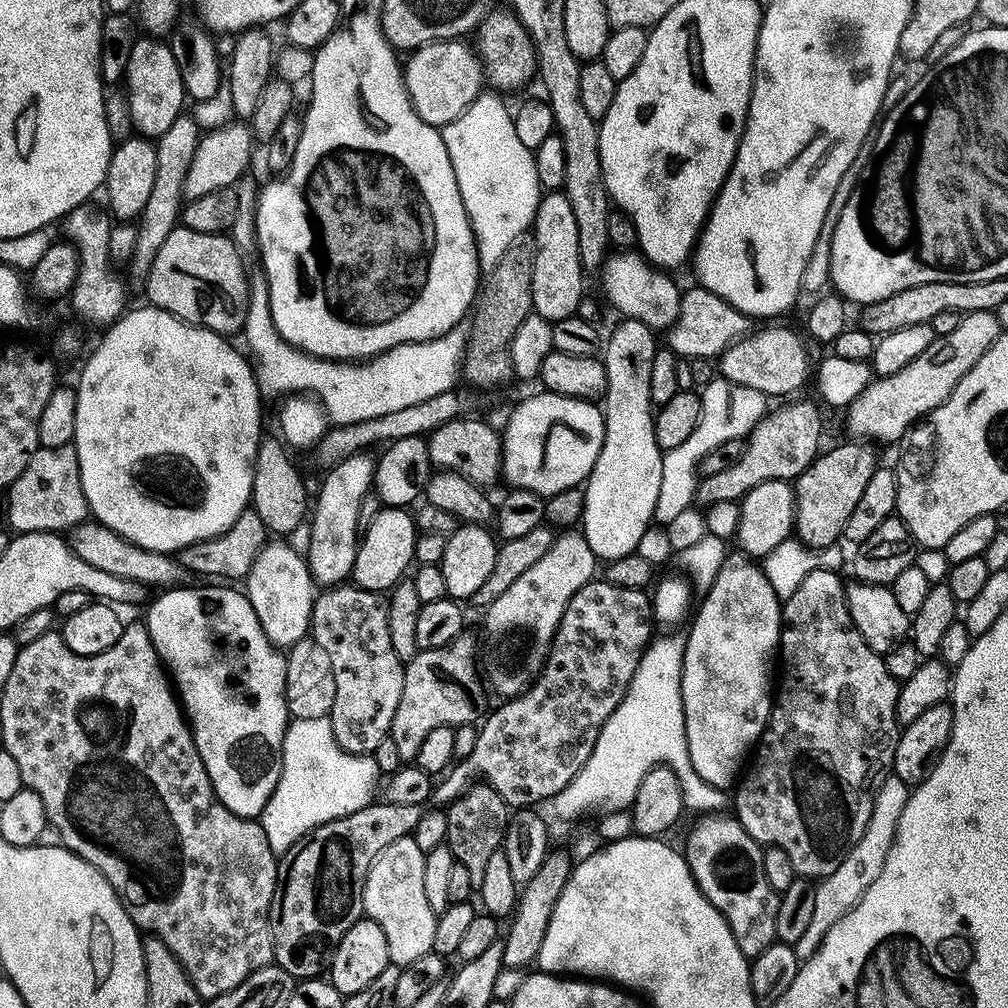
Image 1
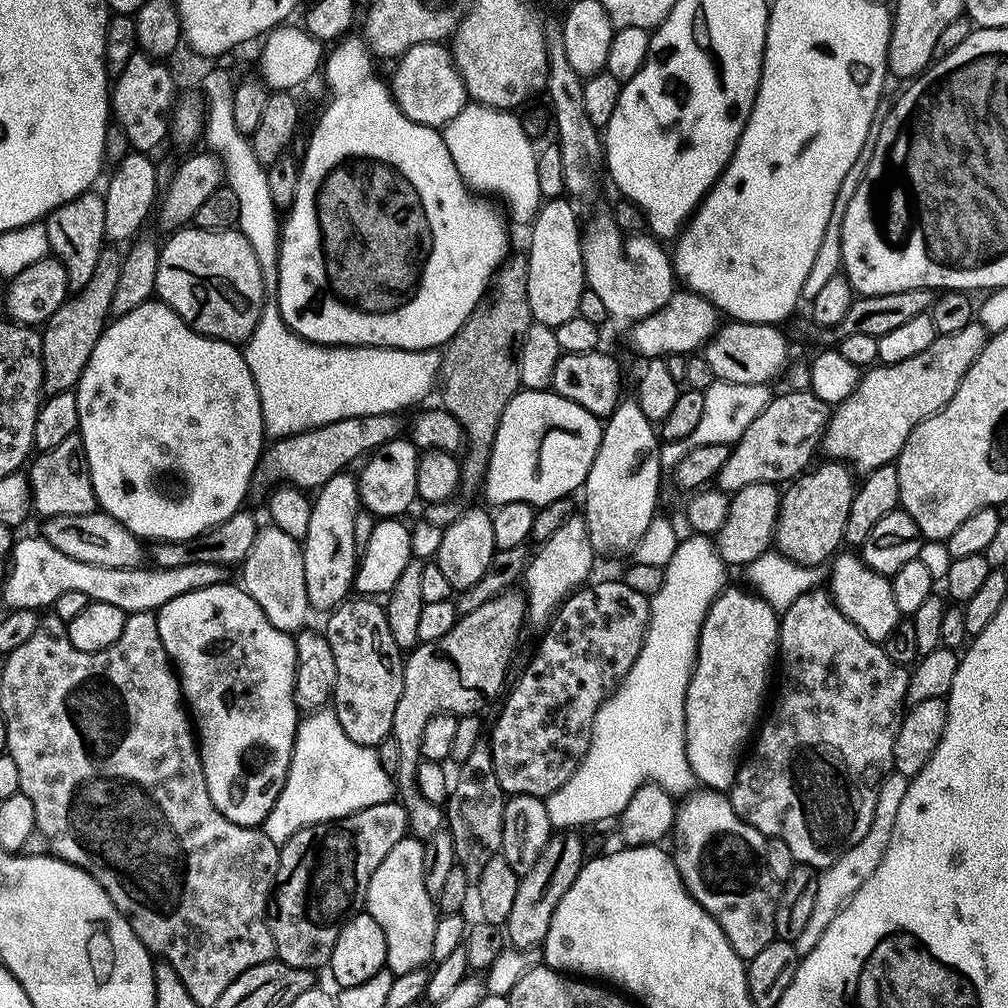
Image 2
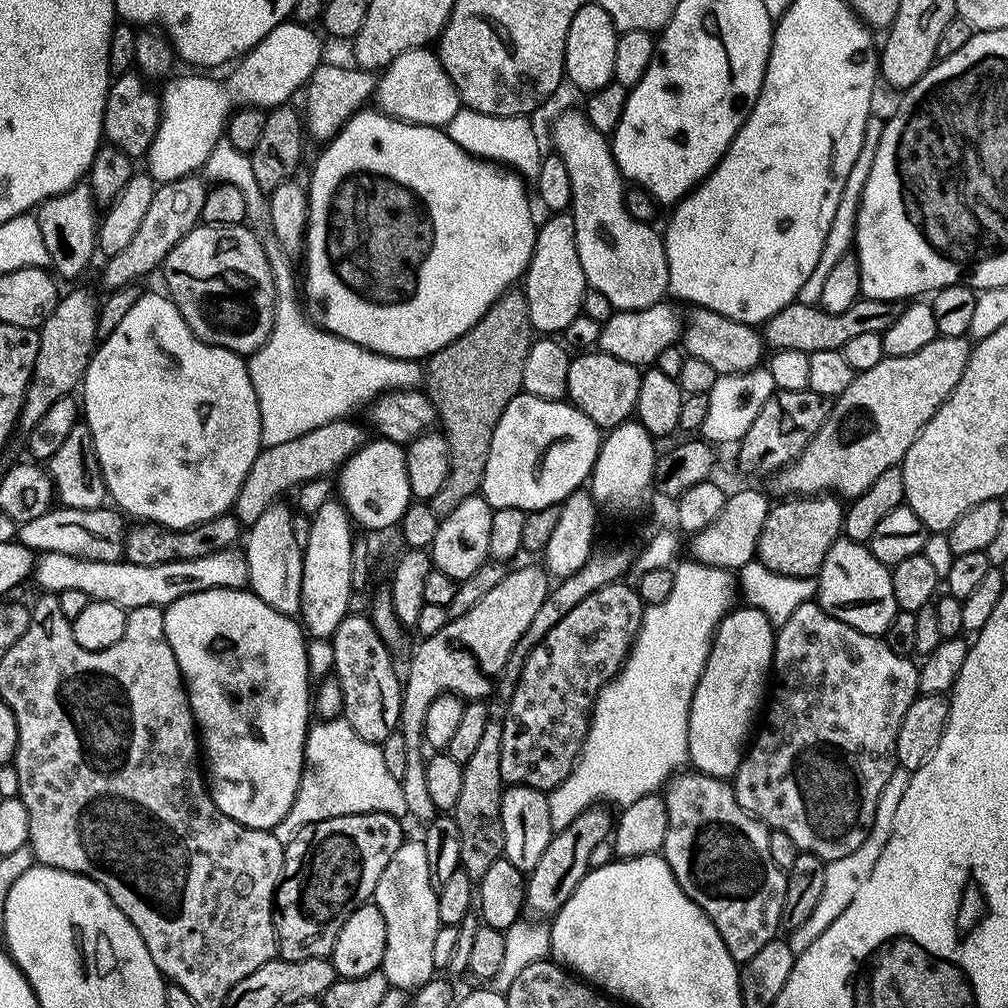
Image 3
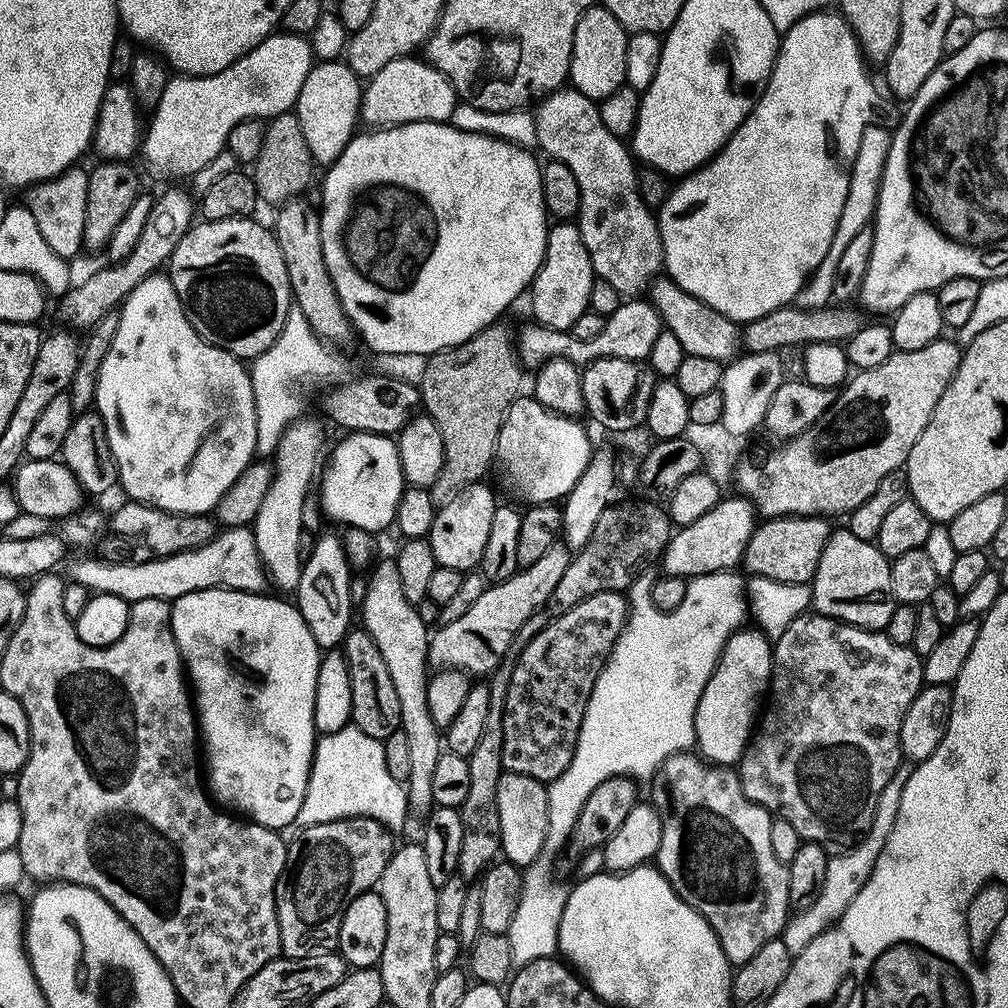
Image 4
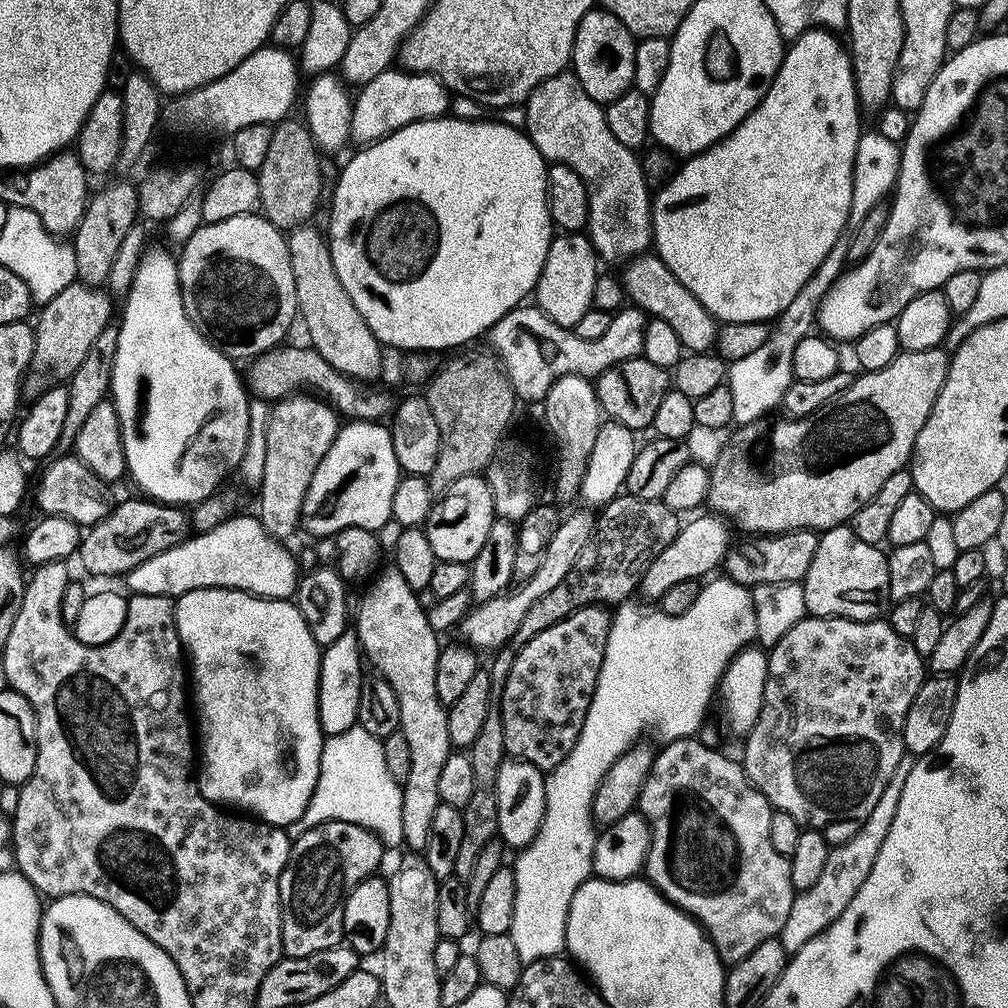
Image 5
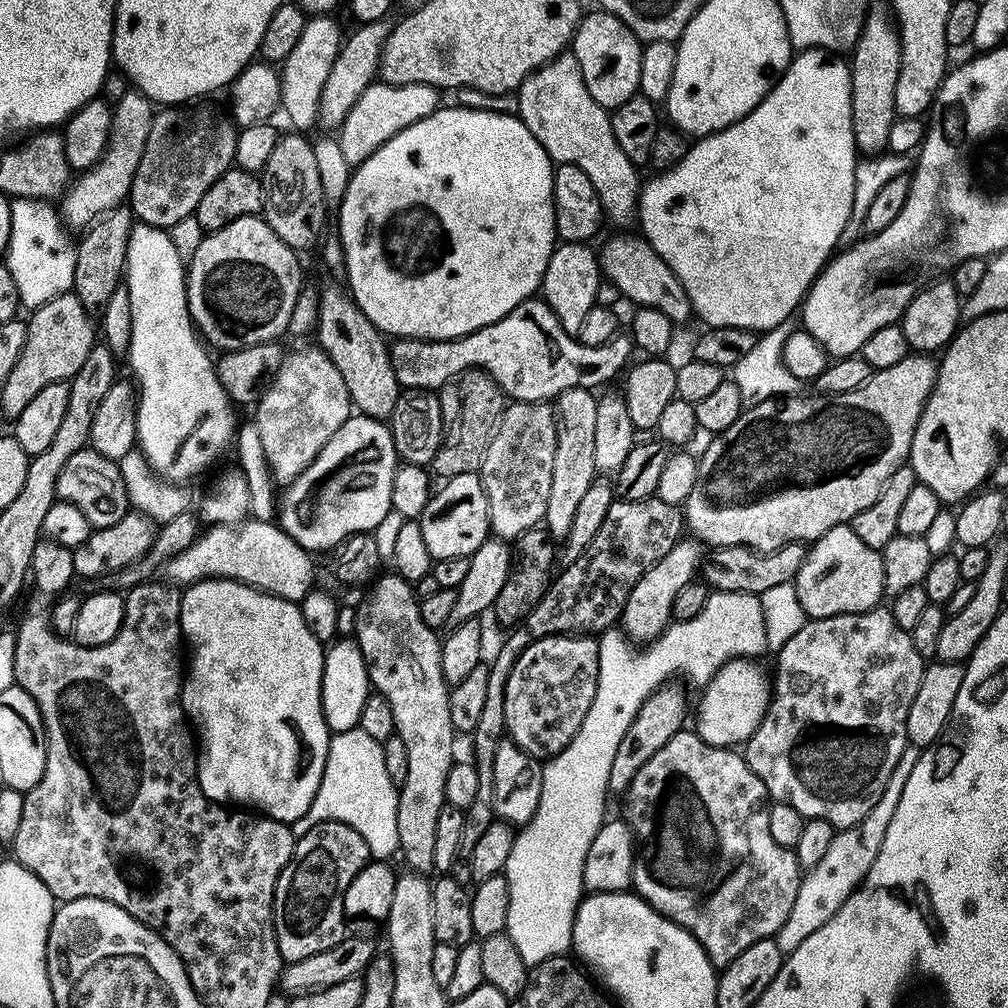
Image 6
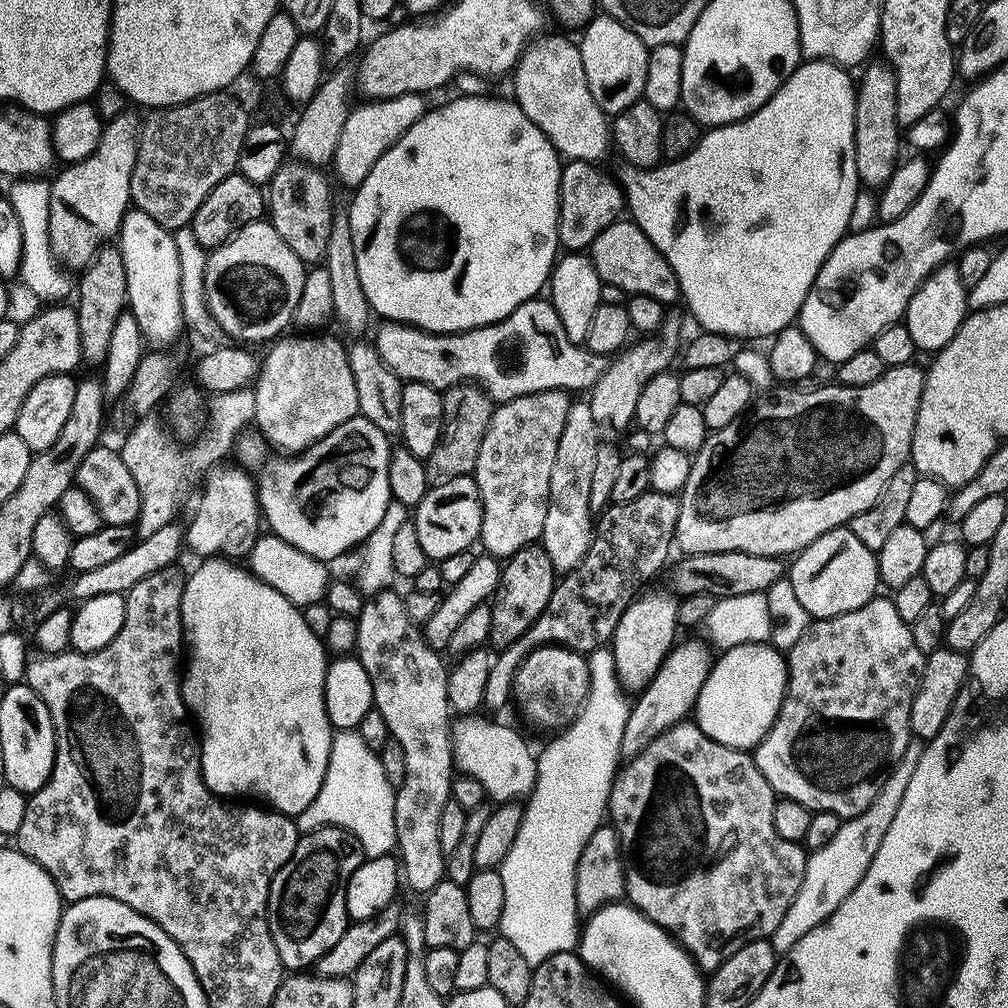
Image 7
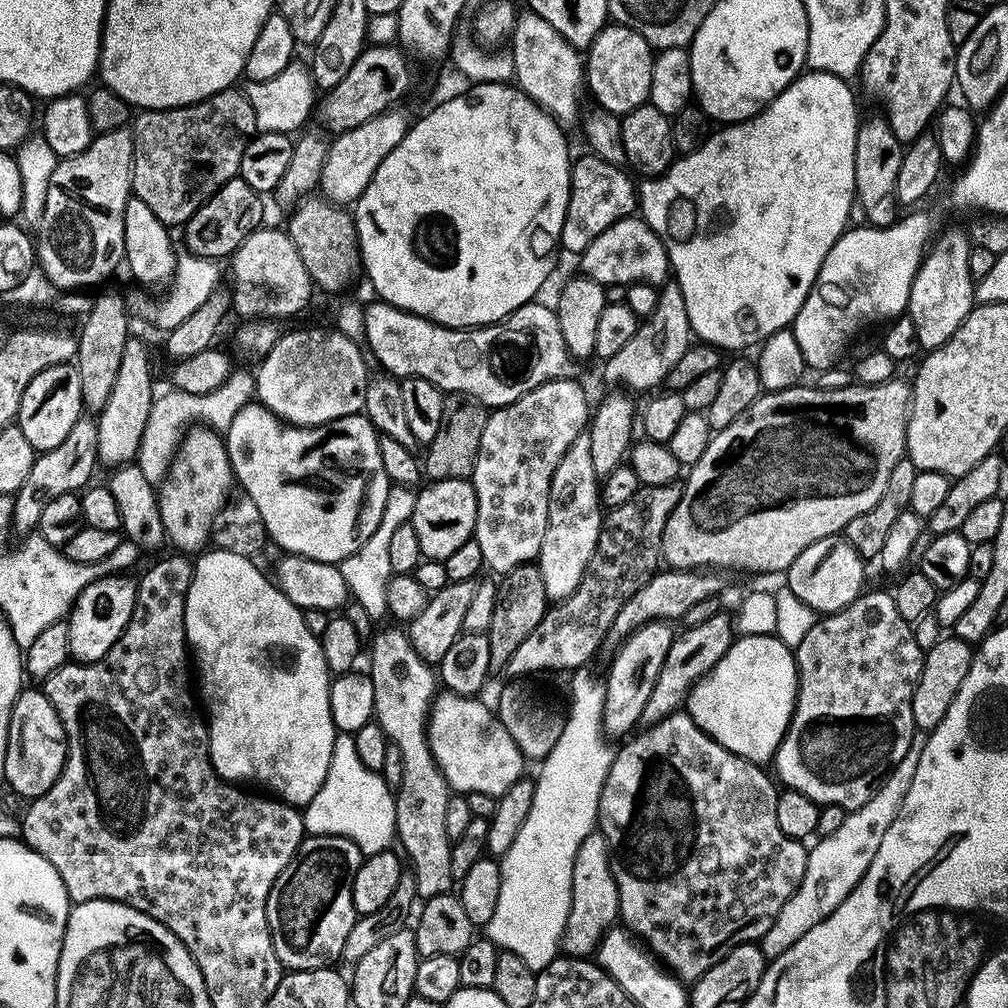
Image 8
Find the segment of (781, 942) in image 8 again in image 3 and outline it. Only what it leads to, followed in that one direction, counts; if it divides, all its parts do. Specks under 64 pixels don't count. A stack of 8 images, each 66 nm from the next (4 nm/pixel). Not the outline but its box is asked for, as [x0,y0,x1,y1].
[787,766,912,957]

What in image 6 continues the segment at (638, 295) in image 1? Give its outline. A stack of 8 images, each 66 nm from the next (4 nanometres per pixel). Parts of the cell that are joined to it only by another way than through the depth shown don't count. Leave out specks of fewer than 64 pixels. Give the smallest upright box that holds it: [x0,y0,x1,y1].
[518,54,642,230]

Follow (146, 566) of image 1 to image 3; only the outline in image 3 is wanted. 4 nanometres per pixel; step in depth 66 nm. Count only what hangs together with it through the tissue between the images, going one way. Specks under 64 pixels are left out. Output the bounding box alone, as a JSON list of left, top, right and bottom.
[18,506,125,562]

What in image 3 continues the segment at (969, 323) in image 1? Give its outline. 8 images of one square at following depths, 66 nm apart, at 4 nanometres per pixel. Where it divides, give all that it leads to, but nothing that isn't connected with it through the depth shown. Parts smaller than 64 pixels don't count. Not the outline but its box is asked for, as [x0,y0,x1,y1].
[775,335,973,498]

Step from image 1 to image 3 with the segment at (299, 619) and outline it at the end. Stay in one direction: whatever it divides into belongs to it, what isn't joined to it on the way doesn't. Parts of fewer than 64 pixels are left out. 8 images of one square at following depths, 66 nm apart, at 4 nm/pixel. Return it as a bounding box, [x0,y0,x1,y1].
[242,503,304,617]

